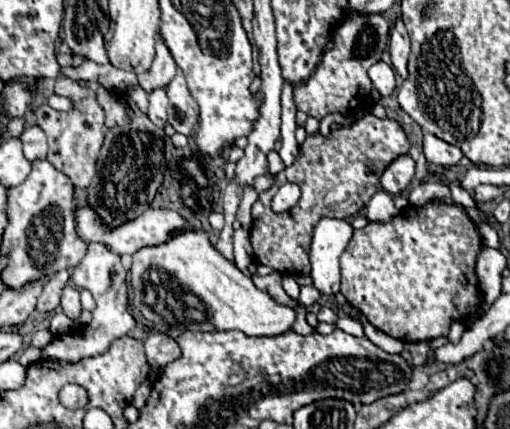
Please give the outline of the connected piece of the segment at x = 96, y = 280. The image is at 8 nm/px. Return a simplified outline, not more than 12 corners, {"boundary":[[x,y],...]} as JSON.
{"boundary":[[89,242],[71,270],[95,298],[91,324],[57,334],[41,350],[61,366],[105,354],[135,328],[127,270]]}

